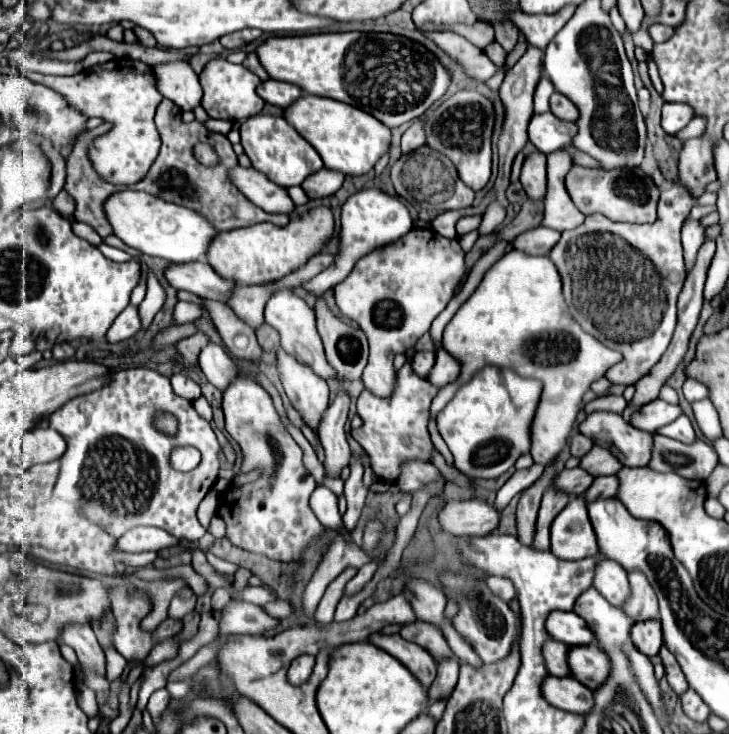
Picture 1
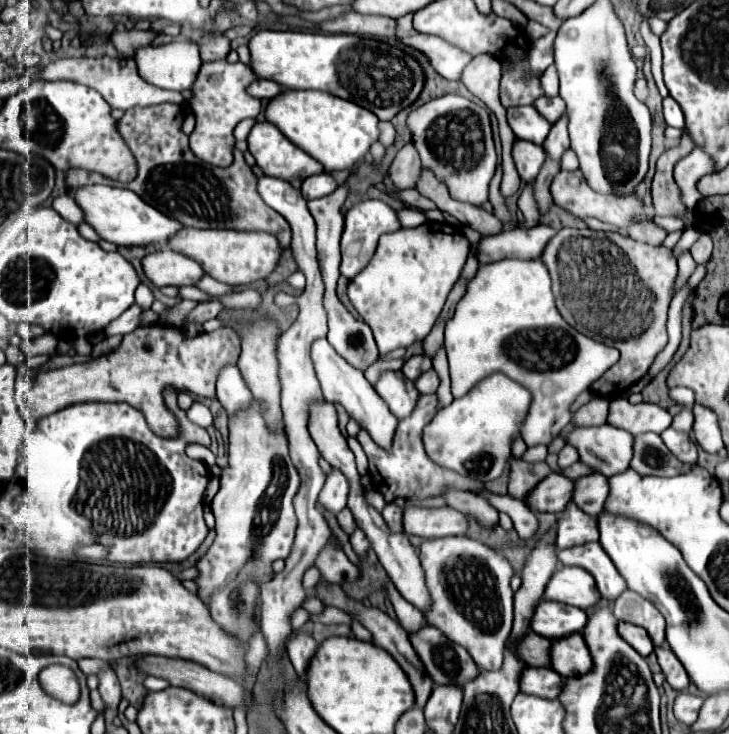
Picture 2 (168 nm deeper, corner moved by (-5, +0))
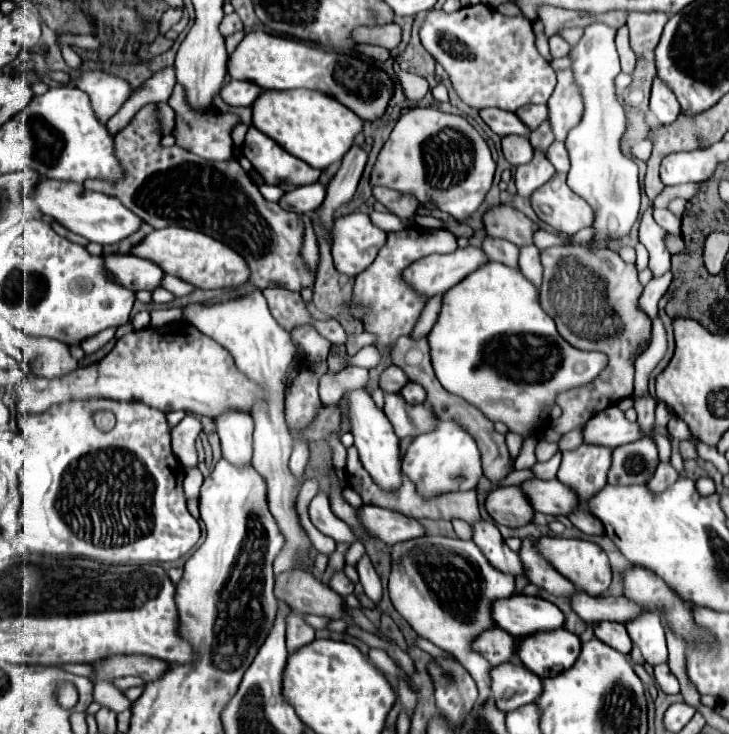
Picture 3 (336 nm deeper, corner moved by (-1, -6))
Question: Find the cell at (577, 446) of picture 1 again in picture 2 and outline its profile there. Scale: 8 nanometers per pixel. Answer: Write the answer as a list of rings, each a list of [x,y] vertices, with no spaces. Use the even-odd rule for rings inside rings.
[[[565,445],[565,447],[563,447],[563,451],[559,451],[557,465],[559,465],[561,469],[565,469],[565,467],[573,465],[575,461],[577,461],[577,449],[575,449],[575,447],[571,447],[571,445]]]

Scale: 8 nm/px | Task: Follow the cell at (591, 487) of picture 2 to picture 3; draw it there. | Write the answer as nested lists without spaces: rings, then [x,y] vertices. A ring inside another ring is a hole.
[[[531,479],[521,485],[525,493],[533,495],[533,509],[549,515],[571,515],[579,507],[579,495],[565,483]]]

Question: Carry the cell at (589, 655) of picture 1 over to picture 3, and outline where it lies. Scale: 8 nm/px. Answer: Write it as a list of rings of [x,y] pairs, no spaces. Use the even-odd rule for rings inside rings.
[[[559,629],[557,633],[537,633],[537,637],[523,637],[521,653],[517,655],[525,667],[545,679],[573,667],[579,653],[579,637],[567,629]]]

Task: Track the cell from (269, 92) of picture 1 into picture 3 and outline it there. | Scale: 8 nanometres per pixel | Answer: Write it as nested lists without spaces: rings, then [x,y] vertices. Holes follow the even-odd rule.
[[[231,81],[223,87],[221,97],[231,107],[251,107],[263,91],[249,81]]]

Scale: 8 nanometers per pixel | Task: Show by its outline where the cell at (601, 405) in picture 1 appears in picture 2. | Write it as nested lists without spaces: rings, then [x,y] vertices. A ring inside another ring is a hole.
[[[593,397],[573,415],[571,421],[575,427],[591,427],[591,425],[597,427],[607,423],[607,413],[609,413],[609,401],[603,397]]]

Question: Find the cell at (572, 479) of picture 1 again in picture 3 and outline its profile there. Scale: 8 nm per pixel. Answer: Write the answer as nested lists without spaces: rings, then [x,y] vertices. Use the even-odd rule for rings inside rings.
[[[519,485],[499,487],[487,497],[487,511],[499,525],[523,527],[533,521],[535,509]]]

